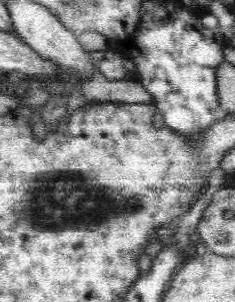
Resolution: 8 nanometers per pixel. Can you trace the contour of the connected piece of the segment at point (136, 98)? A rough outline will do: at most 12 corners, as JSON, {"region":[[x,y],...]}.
{"region":[[99,71],[81,85],[85,102],[154,103],[137,81]]}

